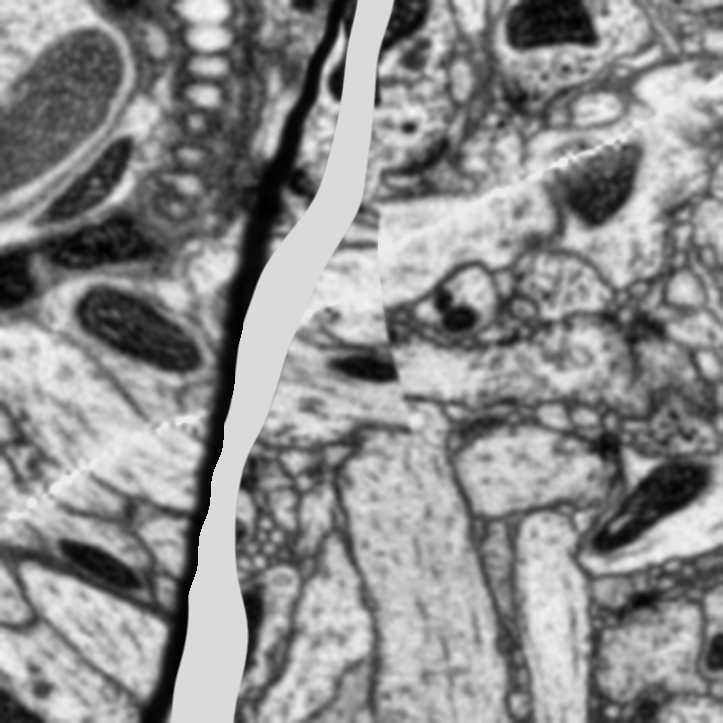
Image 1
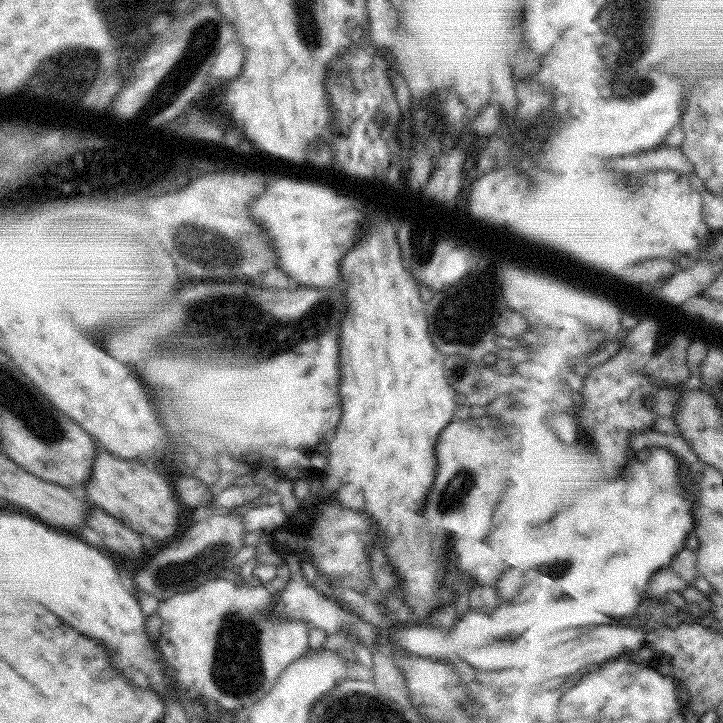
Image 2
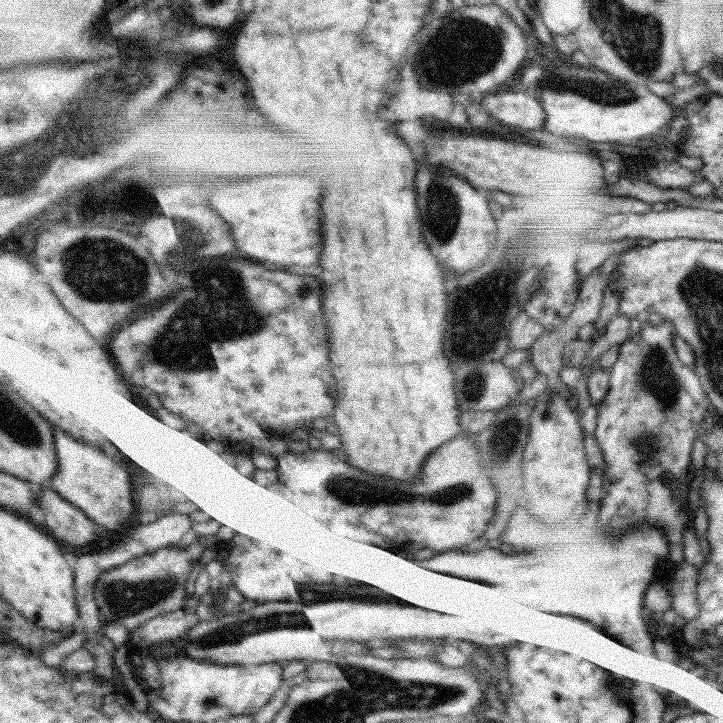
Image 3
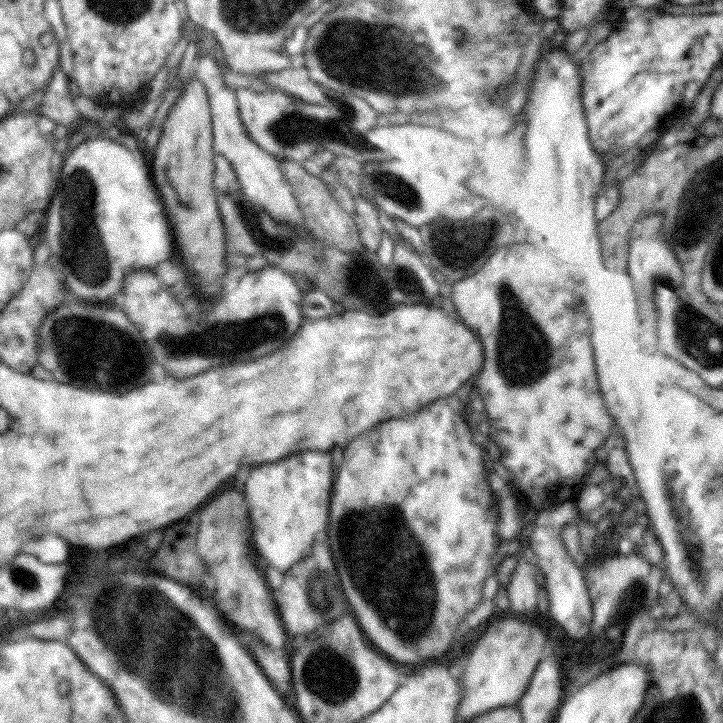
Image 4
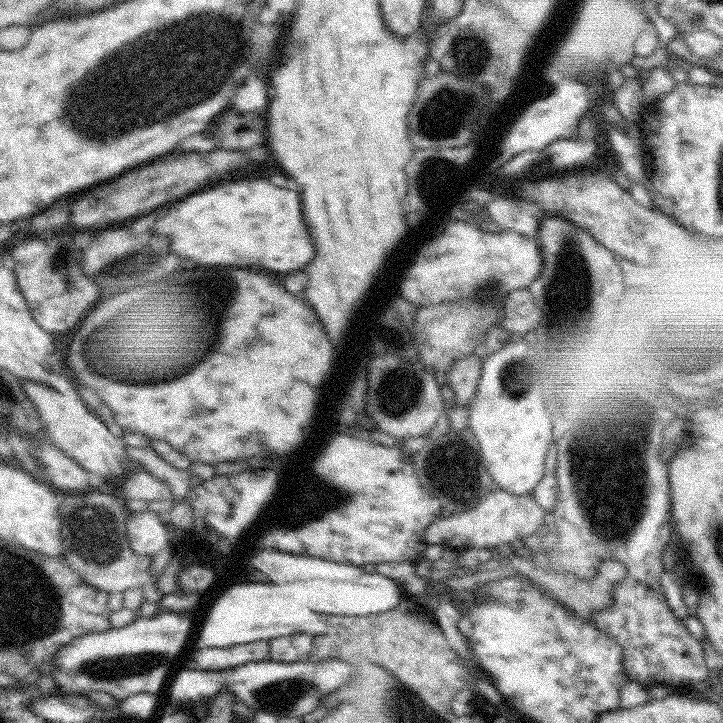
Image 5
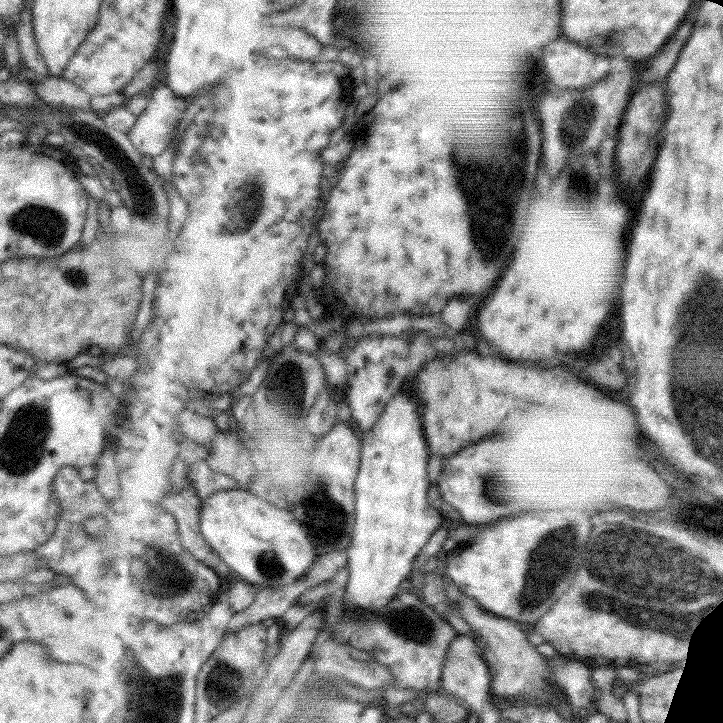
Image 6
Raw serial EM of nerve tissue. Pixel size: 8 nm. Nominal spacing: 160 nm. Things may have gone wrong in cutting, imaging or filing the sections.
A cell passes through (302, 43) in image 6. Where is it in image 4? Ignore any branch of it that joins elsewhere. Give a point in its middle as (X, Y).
(571, 606)

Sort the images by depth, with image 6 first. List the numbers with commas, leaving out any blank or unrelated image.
6, 5, 4, 3, 2, 1

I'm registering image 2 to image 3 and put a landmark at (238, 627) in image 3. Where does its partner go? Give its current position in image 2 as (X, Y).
(258, 607)

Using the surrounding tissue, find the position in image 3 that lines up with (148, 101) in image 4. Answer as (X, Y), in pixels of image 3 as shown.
(665, 164)

